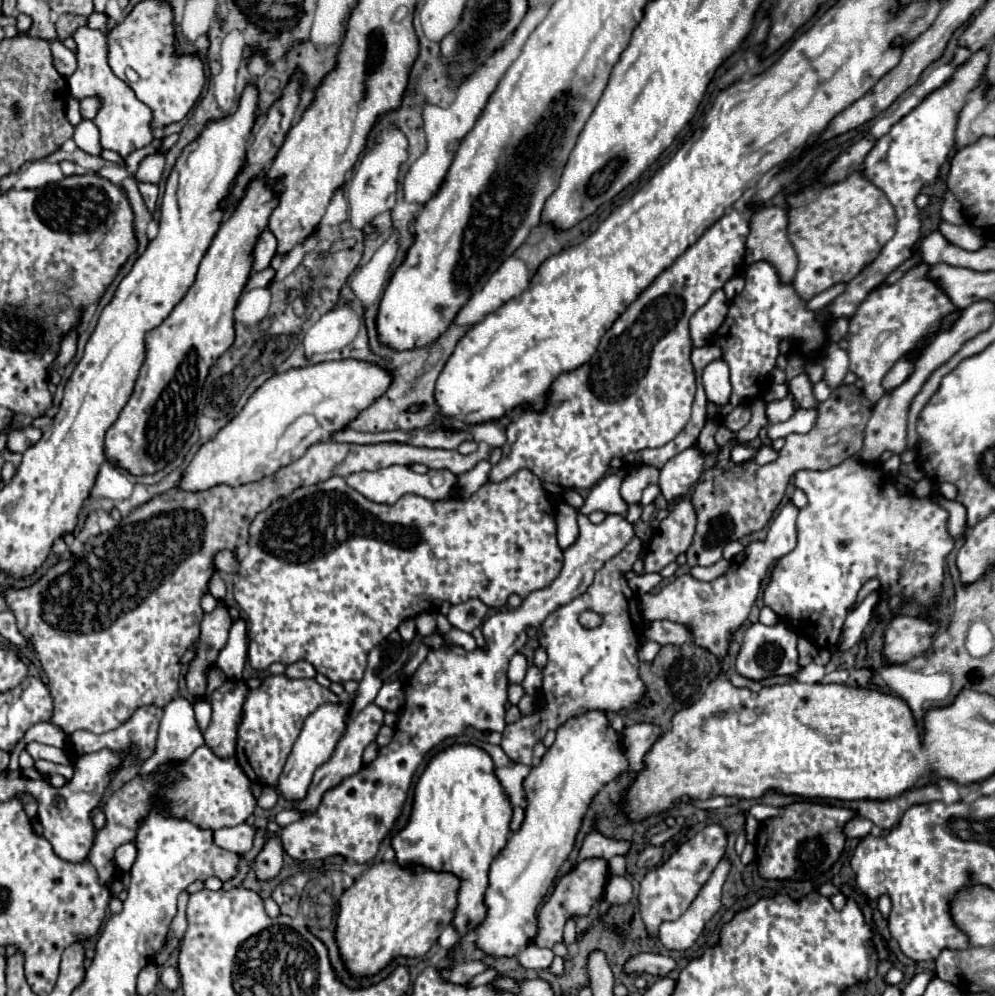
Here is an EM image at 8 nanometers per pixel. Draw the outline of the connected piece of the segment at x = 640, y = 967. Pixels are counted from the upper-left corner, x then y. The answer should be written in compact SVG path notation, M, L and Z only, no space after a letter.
M640 954L636 958L630 958L624 966L626 972L638 972L638 974L648 972L654 976L668 976L674 968L676 968L676 960L662 954Z

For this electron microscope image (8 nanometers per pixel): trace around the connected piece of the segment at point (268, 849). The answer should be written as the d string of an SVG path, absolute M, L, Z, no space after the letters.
M270 836L254 860L256 878L262 882L274 880L284 864L284 846L280 836Z

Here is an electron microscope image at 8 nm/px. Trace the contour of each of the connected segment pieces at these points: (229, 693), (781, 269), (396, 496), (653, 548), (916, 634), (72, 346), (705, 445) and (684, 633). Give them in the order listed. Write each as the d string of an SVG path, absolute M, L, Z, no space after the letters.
M226 680L222 688L212 692L212 722L204 732L204 742L220 758L228 758L236 750L238 724L242 720L246 694L248 686L242 680Z
M780 206L760 208L750 220L744 264L752 266L760 260L770 262L782 276L782 282L792 282L798 258L786 236L786 226L788 226L786 208Z
M386 466L374 472L356 472L346 478L346 484L358 490L372 502L378 504L396 504L404 494L418 494L428 500L444 500L450 496L450 490L456 482L456 476L450 470L430 470L428 474L416 474L408 466Z
M682 498L670 510L670 516L664 518L650 540L646 558L644 558L644 572L660 572L670 562L674 562L680 554L688 550L692 544L696 526L696 514L692 502Z
M894 616L884 630L884 656L890 664L908 664L932 648L936 624L924 618Z
M70 332L70 334L62 340L60 354L58 354L58 358L56 358L56 360L60 362L60 366L66 366L66 364L72 360L74 352L76 352L76 332Z
M708 422L708 424L702 428L696 446L698 446L702 452L706 452L706 454L718 450L718 446L716 446L716 442L714 442L714 422Z
M658 620L658 622L650 622L644 630L646 640L658 642L660 646L664 644L686 644L690 642L690 634L684 626L668 622L668 620Z

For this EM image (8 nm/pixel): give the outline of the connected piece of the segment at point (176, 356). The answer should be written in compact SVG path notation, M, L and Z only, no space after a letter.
M258 178L250 182L244 198L234 206L230 216L224 220L224 224L216 232L210 248L206 250L206 256L200 262L196 280L192 288L188 290L188 294L176 304L170 316L146 336L146 362L140 368L134 394L128 400L128 404L122 408L118 420L106 432L106 440L104 440L106 460L120 466L128 474L144 476L144 474L156 474L164 470L178 456L180 448L186 444L186 440L194 432L196 416L198 416L198 400L200 400L206 376L210 368L218 362L218 358L234 342L234 308L242 294L242 288L248 282L248 274L252 266L250 250L256 238L260 236L260 232L266 228L268 218L272 210L276 208L276 204L278 204L278 198L266 186L266 178Z

